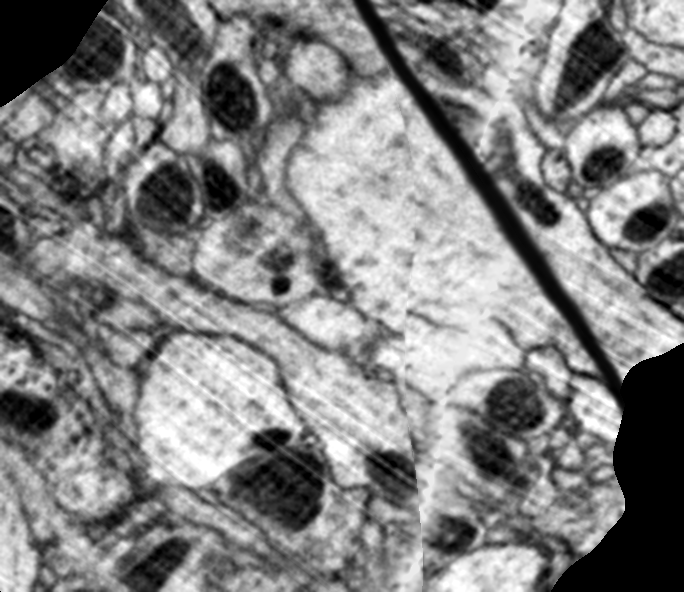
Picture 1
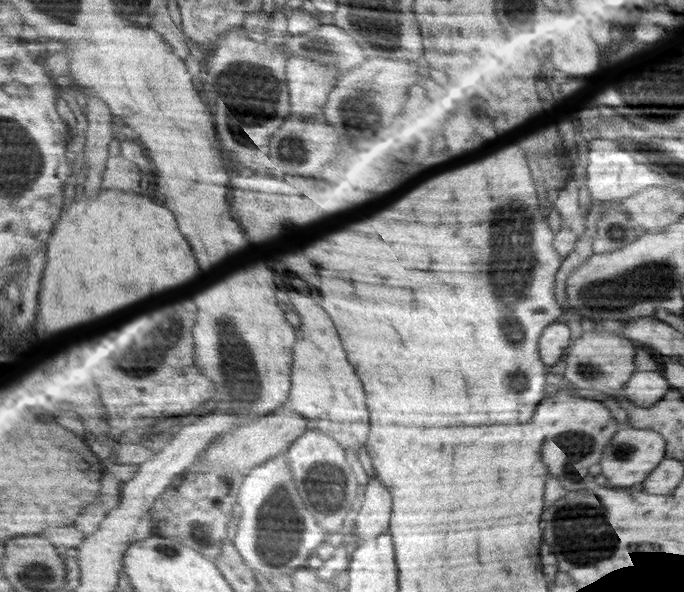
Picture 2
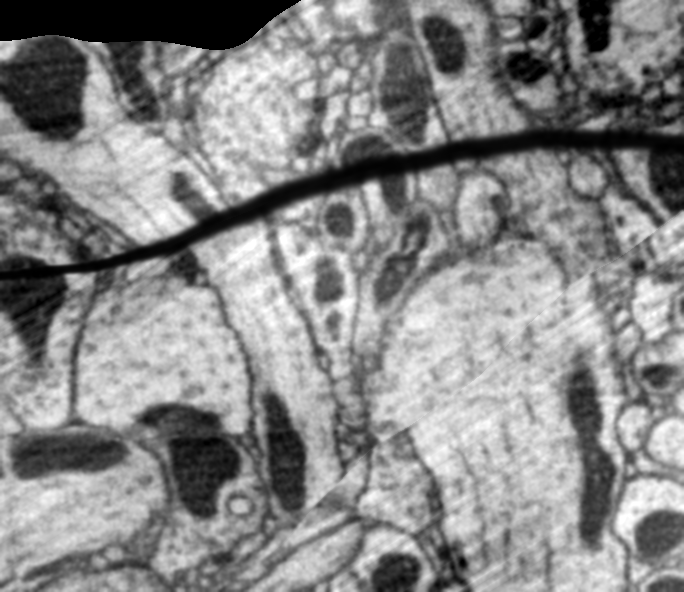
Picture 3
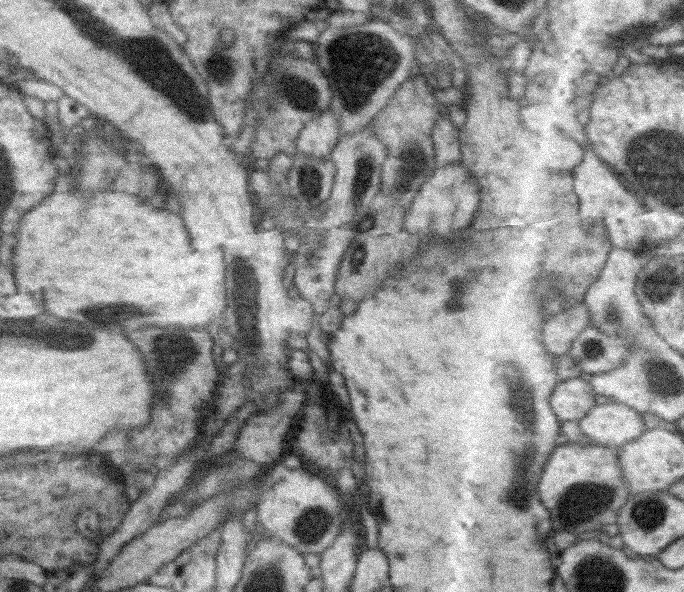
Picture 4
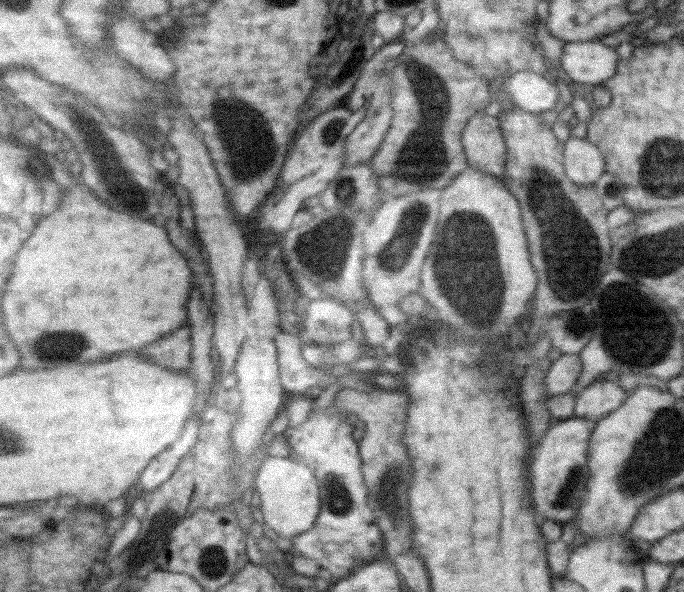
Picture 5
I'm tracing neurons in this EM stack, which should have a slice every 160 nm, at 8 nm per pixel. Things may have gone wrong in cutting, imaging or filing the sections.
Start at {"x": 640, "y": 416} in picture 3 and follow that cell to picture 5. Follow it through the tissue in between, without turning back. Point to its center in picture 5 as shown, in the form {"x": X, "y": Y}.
{"x": 565, "y": 373}

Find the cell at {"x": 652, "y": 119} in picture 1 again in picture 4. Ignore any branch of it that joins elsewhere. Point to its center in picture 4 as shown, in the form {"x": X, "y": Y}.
{"x": 662, "y": 458}

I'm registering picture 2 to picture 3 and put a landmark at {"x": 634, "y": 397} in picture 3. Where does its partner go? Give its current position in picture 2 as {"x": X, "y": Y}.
{"x": 558, "y": 317}

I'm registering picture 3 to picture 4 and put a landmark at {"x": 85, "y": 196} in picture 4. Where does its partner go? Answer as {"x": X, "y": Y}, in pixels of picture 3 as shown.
{"x": 127, "y": 285}

